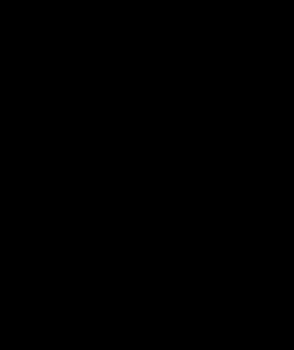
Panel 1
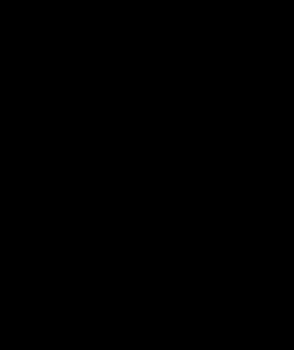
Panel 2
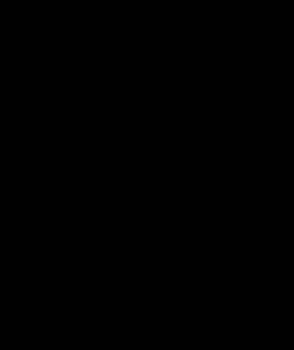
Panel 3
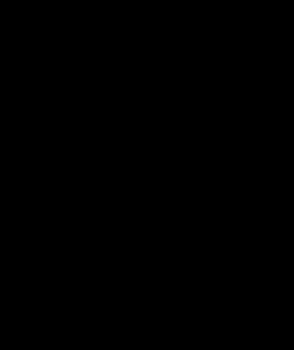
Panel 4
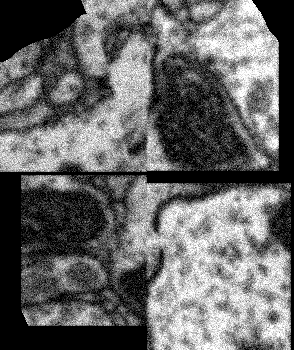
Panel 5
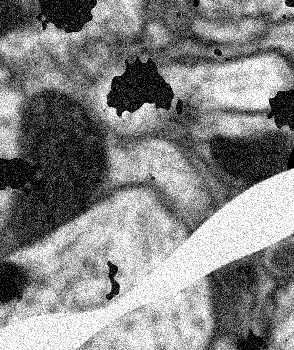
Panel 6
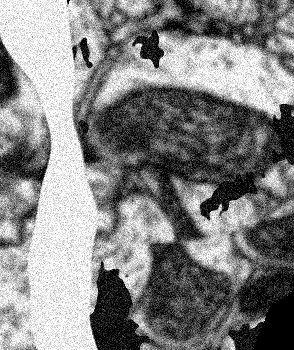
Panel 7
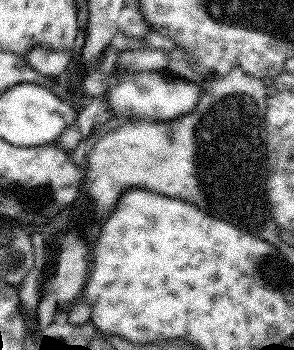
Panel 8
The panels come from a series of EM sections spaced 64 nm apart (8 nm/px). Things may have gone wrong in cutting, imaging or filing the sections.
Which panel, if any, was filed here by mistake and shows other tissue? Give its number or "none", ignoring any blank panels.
none

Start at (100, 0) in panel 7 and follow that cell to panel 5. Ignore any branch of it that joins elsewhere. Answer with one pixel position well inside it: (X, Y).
(202, 11)

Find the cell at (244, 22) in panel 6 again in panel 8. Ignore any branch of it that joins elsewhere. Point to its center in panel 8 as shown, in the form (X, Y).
(54, 63)

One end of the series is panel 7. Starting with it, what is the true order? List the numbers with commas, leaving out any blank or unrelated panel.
7, 5, 6, 8

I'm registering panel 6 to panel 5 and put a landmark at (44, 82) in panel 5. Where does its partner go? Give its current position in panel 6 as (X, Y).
(180, 22)

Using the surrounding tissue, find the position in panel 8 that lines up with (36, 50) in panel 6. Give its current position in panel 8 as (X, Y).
(249, 50)

